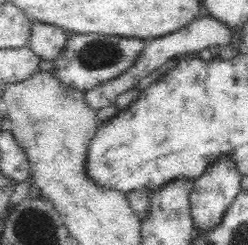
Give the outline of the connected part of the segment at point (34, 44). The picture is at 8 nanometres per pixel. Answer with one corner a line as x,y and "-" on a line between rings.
30,22
30,38
26,42
26,46
34,52
41,60
54,61
58,59
62,52
62,48
66,46
66,38
68,31
46,24
44,22

